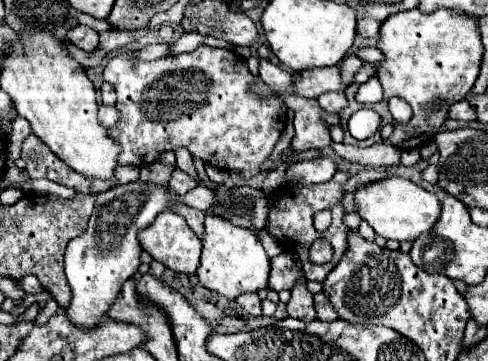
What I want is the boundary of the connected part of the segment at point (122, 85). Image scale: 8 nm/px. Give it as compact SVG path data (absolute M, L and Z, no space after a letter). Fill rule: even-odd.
M198 46L194 52L164 56L150 62L138 62L138 52L120 52L112 56L104 68L108 80L118 94L120 122L110 128L110 136L122 146L118 162L132 166L148 166L158 154L184 146L192 156L220 170L240 170L244 178L258 174L260 164L270 156L286 122L286 106L274 96L260 96L252 90L256 76L248 70L246 60L226 48Z

